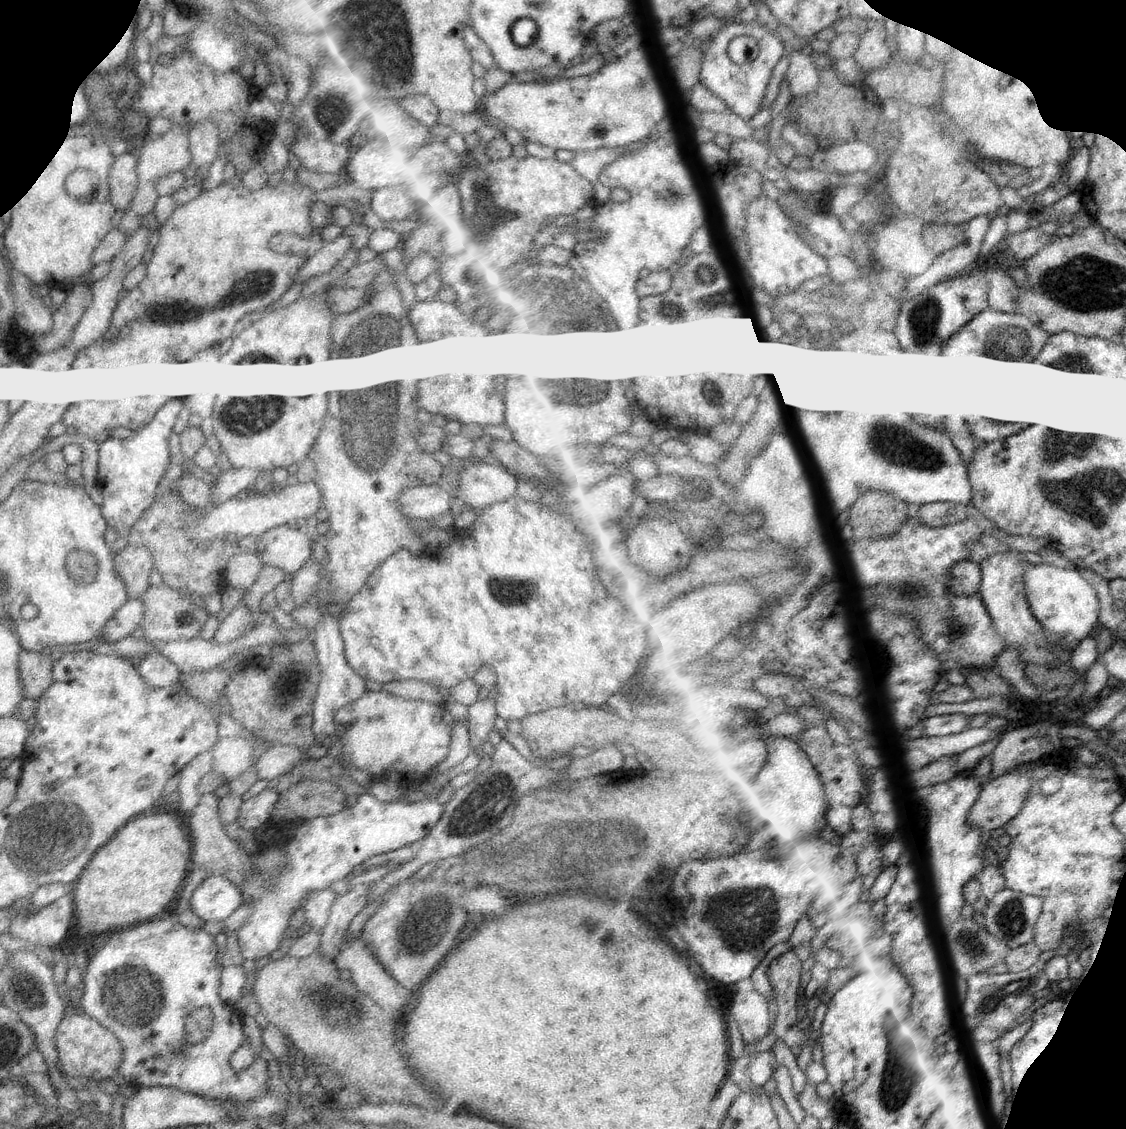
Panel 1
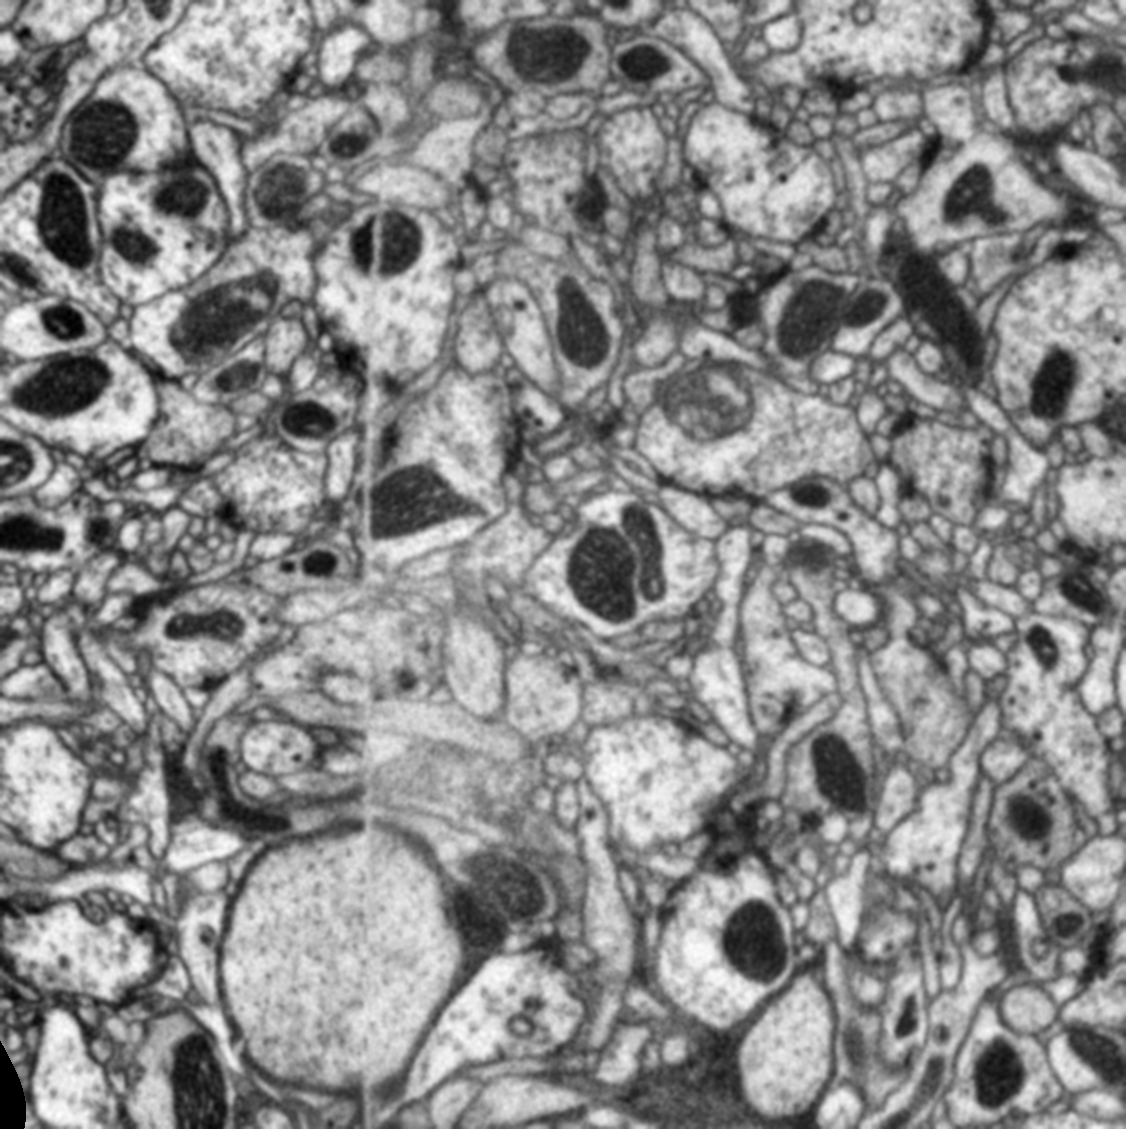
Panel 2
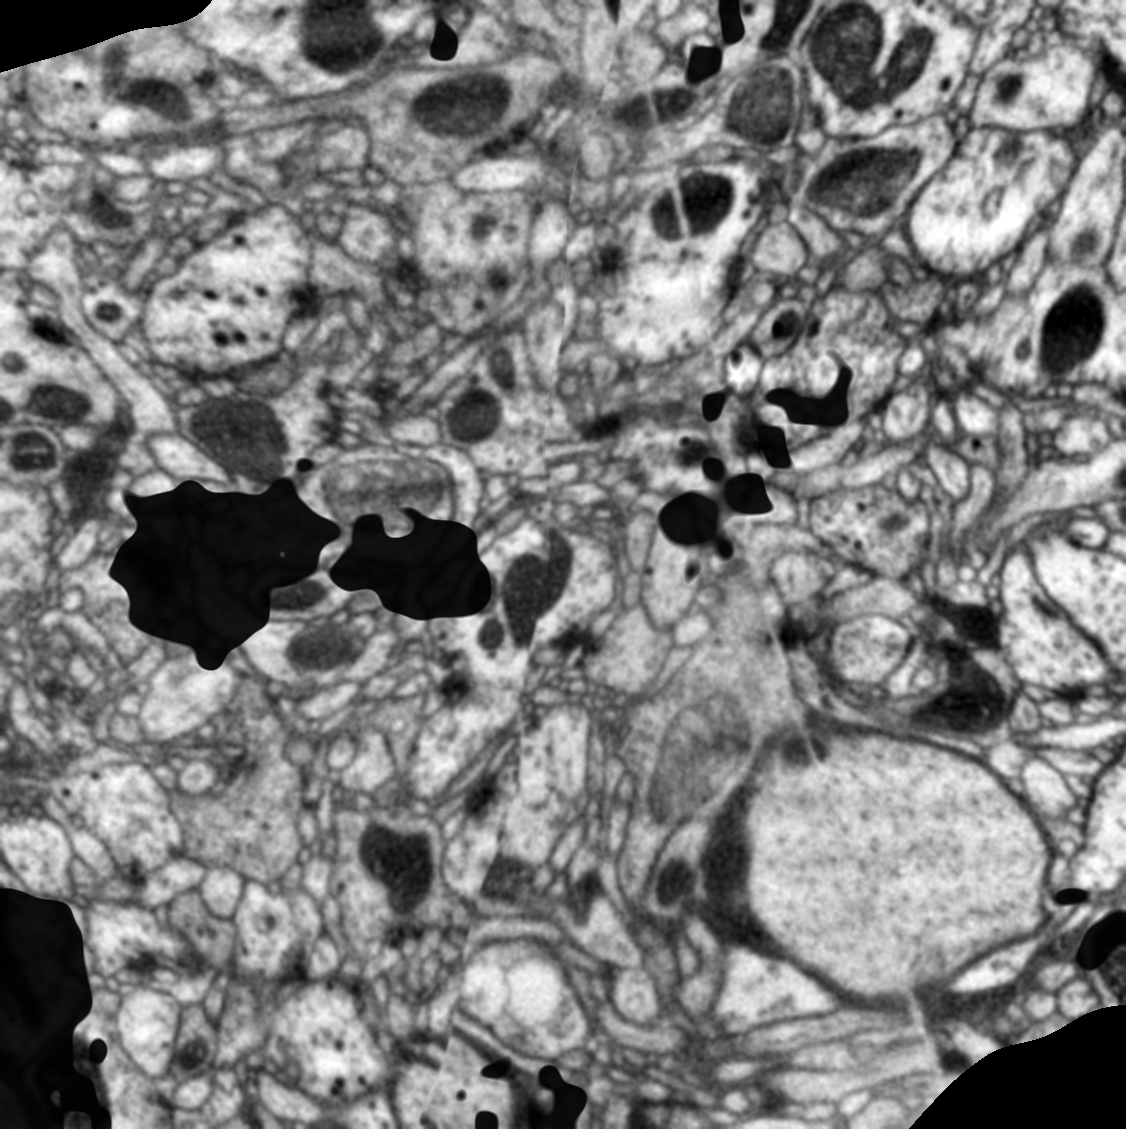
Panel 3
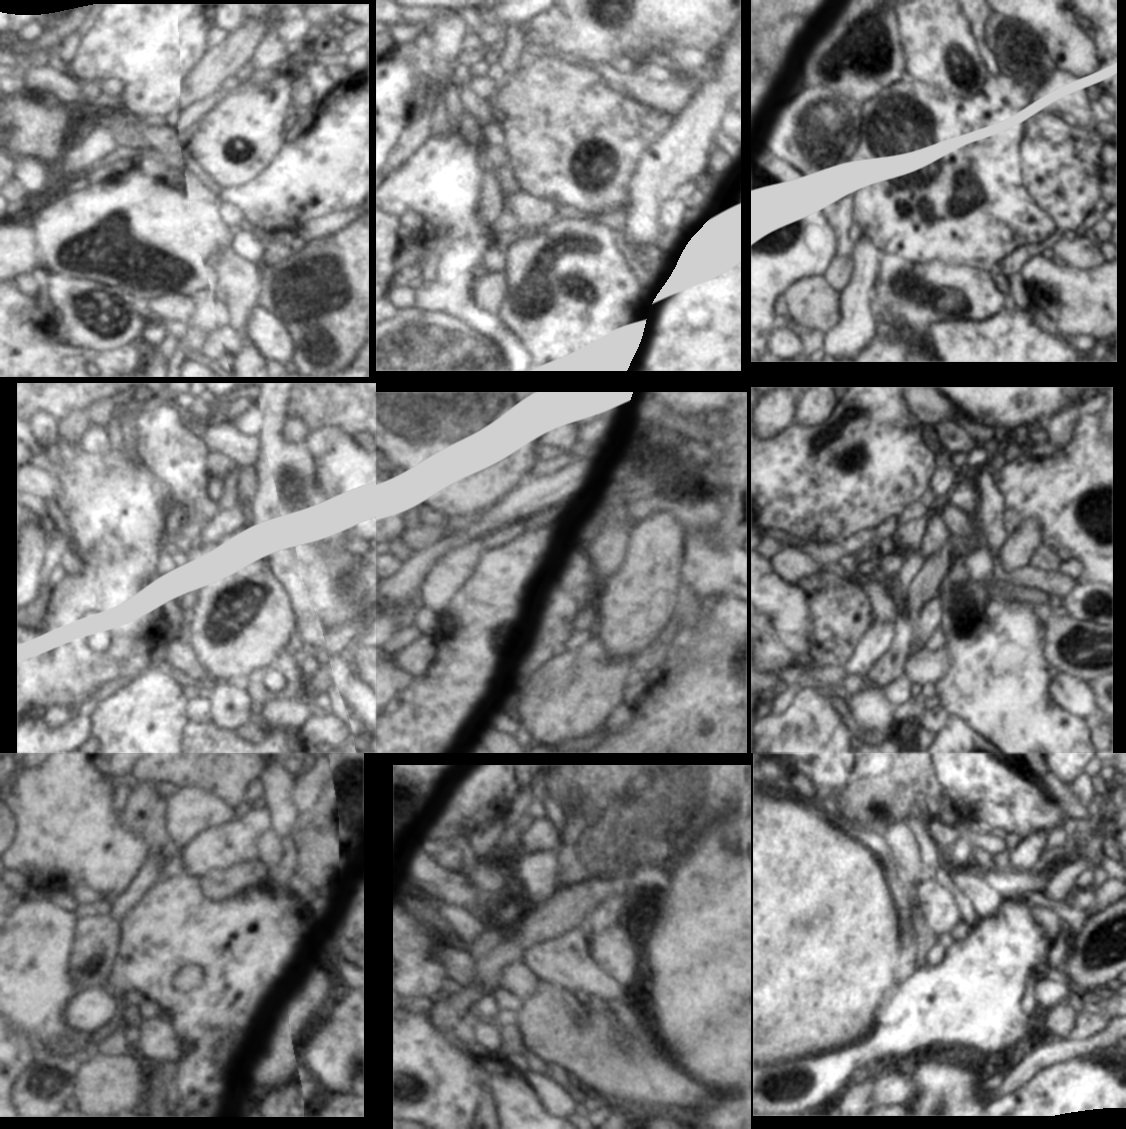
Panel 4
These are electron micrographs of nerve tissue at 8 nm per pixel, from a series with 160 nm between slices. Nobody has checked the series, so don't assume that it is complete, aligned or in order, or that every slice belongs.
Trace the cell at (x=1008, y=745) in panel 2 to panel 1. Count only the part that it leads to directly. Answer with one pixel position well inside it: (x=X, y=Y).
(x=166, y=615)

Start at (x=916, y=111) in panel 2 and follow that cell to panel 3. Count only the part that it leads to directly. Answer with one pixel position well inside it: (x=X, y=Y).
(x=54, y=269)

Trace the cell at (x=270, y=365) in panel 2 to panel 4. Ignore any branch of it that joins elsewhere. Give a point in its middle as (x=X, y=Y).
(x=815, y=303)

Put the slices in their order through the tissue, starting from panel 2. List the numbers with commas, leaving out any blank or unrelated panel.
2, 3, 4, 1

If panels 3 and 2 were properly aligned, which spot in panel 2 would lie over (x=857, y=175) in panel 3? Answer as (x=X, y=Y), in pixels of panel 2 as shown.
(x=206, y=315)

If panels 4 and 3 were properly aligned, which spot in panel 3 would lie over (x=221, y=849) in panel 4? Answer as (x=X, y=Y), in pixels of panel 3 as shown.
(x=277, y=919)

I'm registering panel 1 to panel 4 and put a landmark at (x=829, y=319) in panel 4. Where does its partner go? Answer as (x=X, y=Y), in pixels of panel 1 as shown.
(x=881, y=554)

